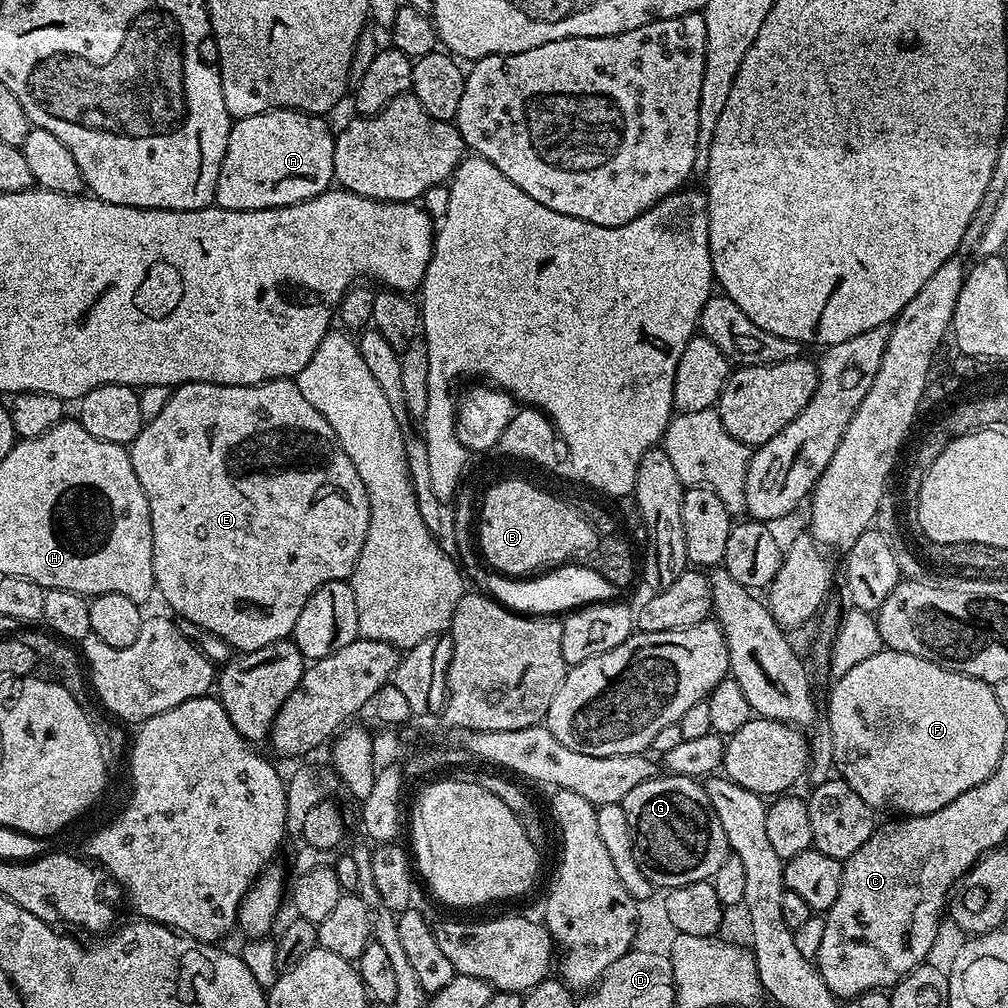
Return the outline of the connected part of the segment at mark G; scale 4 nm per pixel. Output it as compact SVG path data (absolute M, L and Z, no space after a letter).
M660 774L642 782L642 786L634 786L634 790L626 794L623 805L632 835L634 858L638 866L642 866L642 874L646 874L646 878L650 878L657 889L677 888L699 880L711 881L722 862L726 862L730 854L726 830L722 830L722 822L718 822L718 814L700 780L691 780L689 776Z

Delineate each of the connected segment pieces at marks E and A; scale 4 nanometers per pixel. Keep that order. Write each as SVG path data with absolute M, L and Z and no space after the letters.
M295 379L267 380L264 384L255 384L254 386L222 386L221 384L211 384L210 382L194 382L193 384L182 384L173 387L170 402L166 402L165 408L158 413L158 418L145 423L144 428L138 434L138 438L130 445L130 451L134 474L138 474L138 482L142 482L142 490L146 494L148 505L150 506L152 569L156 579L155 591L158 593L158 596L161 596L177 612L175 615L181 621L188 621L204 632L220 636L228 643L232 650L253 652L262 646L270 646L270 642L287 640L291 637L294 626L298 622L298 614L302 614L302 606L306 606L306 602L314 594L314 590L318 590L318 586L322 586L326 582L334 582L335 580L348 580L351 577L354 566L358 562L358 554L362 554L362 542L366 542L366 530L370 522L370 506L368 505L366 486L362 486L362 478L358 478L358 470L354 470L354 462L350 462L350 458L346 458L346 450L342 450L342 446L338 442L330 422L326 422L326 418L322 418L322 414L318 410L314 410L314 406L310 406L310 402L306 402L306 398L302 398L302 390L298 390Z
M291 108L236 120L226 142L215 203L226 210L245 212L290 206L329 191L334 184L336 138L324 120L323 115Z

